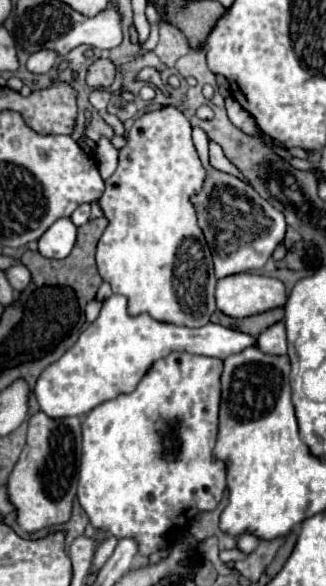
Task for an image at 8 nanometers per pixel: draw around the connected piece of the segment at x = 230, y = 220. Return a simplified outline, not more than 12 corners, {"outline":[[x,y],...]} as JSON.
{"outline":[[209,164],[191,198],[215,276],[261,268],[287,222],[237,176]]}

